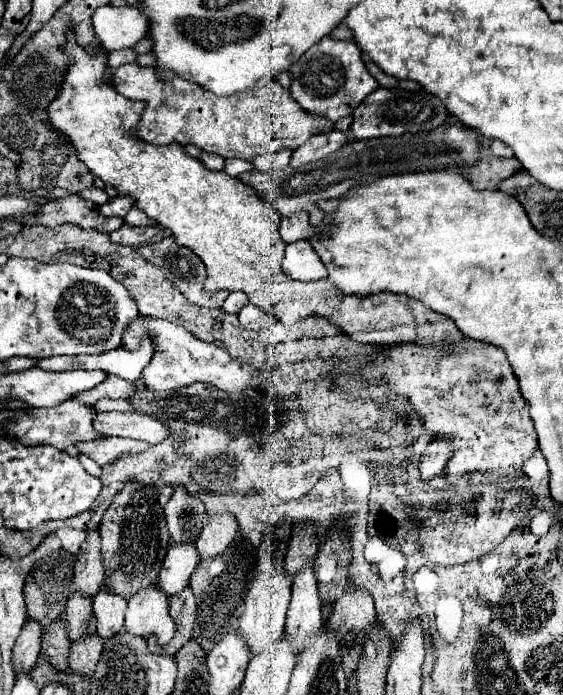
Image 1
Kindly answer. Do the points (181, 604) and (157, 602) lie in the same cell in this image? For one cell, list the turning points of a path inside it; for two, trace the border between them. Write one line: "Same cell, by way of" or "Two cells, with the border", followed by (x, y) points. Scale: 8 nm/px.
Two cells, with the border (147, 639), (149, 639), (150, 635), (155, 635), (162, 645), (169, 643), (173, 639), (175, 623), (168, 609), (168, 597)

